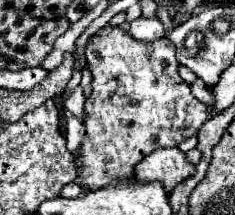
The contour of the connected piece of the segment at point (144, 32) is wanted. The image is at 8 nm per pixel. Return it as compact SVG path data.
M138 17L128 25L128 33L138 41L154 41L164 37L164 25L156 17Z

